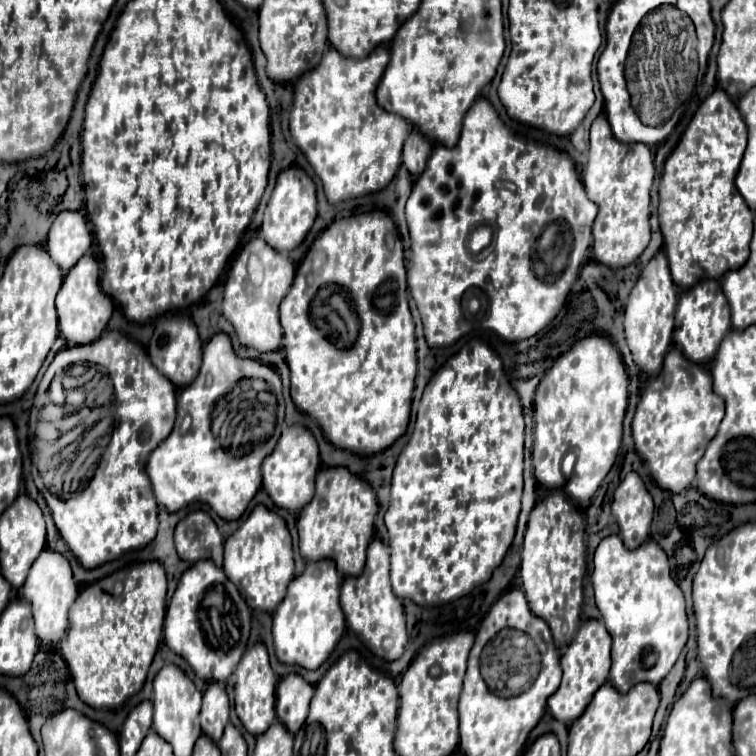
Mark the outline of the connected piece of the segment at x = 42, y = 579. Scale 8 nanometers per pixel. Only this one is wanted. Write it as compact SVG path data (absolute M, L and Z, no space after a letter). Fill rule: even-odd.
M43 549L41 557L33 563L33 569L29 569L29 577L25 579L25 585L21 587L23 599L31 601L33 605L33 617L35 617L35 629L41 645L53 645L57 643L65 631L67 631L67 613L71 603L75 601L79 593L79 587L73 579L69 561L51 549Z

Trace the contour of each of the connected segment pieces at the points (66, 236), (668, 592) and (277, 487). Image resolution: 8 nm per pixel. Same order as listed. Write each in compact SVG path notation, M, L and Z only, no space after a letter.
M61 211L47 237L47 251L51 259L61 267L63 273L67 273L91 247L91 229L81 211Z
M613 533L599 543L593 563L595 601L613 637L609 683L621 693L627 693L639 681L657 685L671 671L687 643L685 599L671 577L667 553L653 539L637 549L625 549L621 537Z
M299 425L287 427L285 433L281 433L273 453L267 455L261 465L263 489L271 495L277 507L299 511L303 505L309 503L309 497L313 497L313 485L315 485L315 475L319 467L321 467L319 449L313 433L309 433L305 427L299 427Z

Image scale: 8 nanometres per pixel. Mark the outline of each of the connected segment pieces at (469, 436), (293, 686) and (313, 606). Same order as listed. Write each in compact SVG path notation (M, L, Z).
M471 339L467 341L459 353L455 353L453 357L447 359L445 365L441 365L435 375L429 379L421 403L419 403L419 411L417 411L417 419L415 419L415 429L411 439L407 441L407 445L403 447L395 471L393 471L393 479L391 479L391 505L385 513L385 525L389 531L389 549L391 549L391 585L397 597L409 597L413 599L417 605L439 605L445 601L453 601L459 599L463 595L467 595L475 585L485 583L493 569L503 561L513 535L515 535L515 527L517 527L517 517L519 517L519 509L521 509L521 491L523 491L523 466L524 466L524 439L525 439L525 423L523 417L523 409L517 397L517 391L509 385L505 373L503 373L503 365L499 355L483 341L479 339Z
M299 673L285 675L277 685L277 719L291 731L297 733L309 713L309 701L313 697L313 685L307 683Z
M311 561L305 565L305 571L289 583L285 601L281 601L273 613L273 641L279 661L317 669L331 655L345 629L345 615L339 605L341 579L333 561Z

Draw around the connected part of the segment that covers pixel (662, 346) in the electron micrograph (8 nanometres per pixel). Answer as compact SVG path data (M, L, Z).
M663 251L649 261L635 287L629 293L629 301L625 307L625 339L633 353L635 363L649 375L657 375L663 365L663 357L671 347L671 333L673 333L673 313L677 305L677 285L673 285L669 263Z

